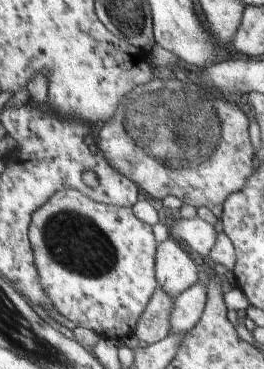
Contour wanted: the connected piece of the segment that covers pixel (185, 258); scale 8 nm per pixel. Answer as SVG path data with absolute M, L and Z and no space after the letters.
M170 237L159 245L157 256L157 278L160 288L173 298L182 296L196 284L205 281L195 254L190 254L180 242Z

